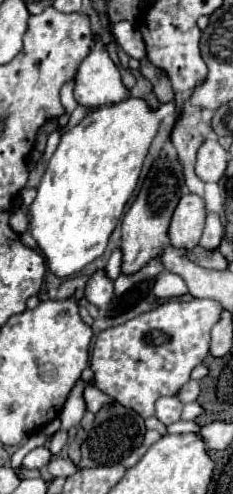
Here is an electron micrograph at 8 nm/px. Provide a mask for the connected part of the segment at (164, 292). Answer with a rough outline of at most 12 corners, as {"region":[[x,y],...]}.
{"region":[[160,273],[154,293],[160,299],[186,295],[180,275]]}

